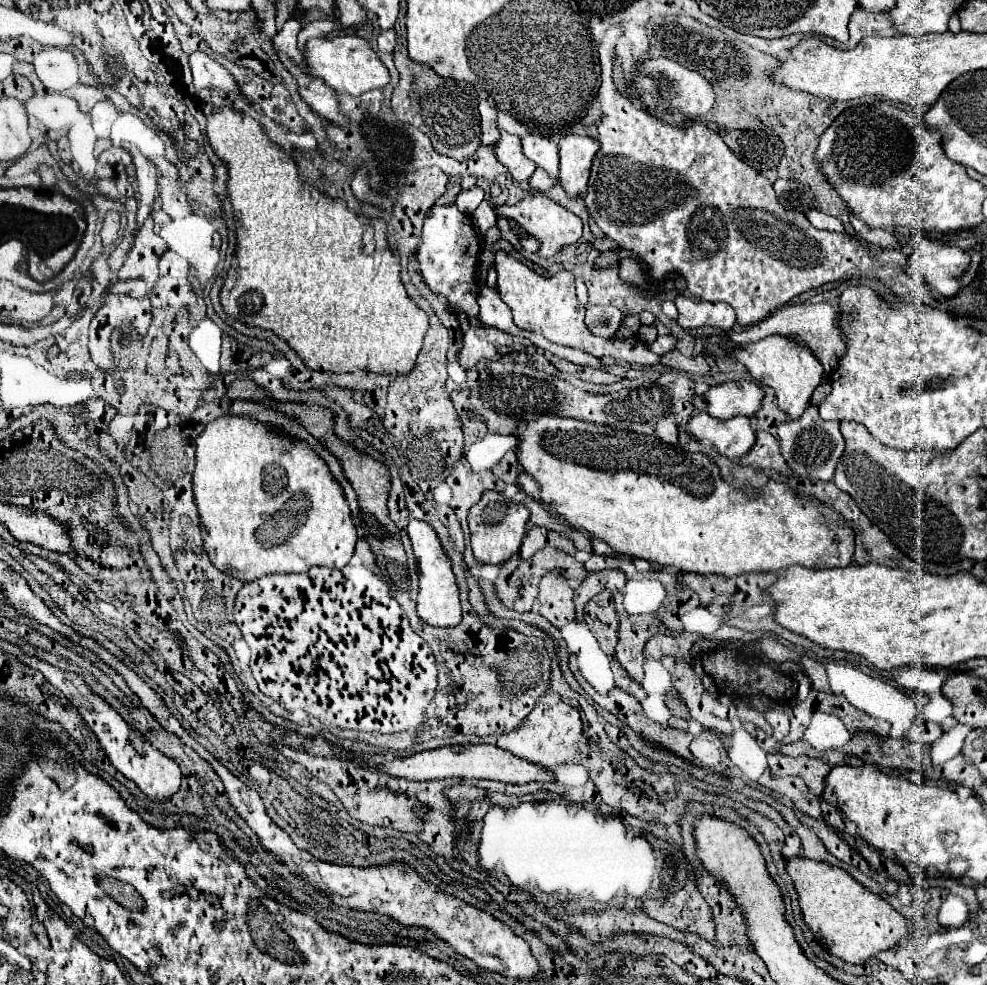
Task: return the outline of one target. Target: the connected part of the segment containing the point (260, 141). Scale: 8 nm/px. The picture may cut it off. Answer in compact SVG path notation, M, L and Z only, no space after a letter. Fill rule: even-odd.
M223 107L221 111L213 113L209 117L205 135L207 135L207 141L213 149L213 153L217 155L217 159L227 165L227 173L229 173L227 195L231 199L233 217L235 217L235 223L237 223L237 231L235 231L235 235L237 235L235 265L227 271L227 275L223 279L221 293L219 293L219 299L221 299L221 305L223 305L225 313L231 319L241 321L245 325L259 327L259 329L265 329L265 331L273 331L279 339L289 343L289 347L301 357L303 365L311 371L331 371L331 373L353 373L353 371L365 373L365 371L371 371L371 373L401 373L401 375L411 373L411 369L415 365L415 359L421 351L423 337L425 337L425 331L429 327L429 319L427 319L427 313L423 313L407 297L407 291L405 291L405 287L401 283L401 277L399 277L399 257L393 255L391 249L387 247L385 221L381 221L381 219L371 219L369 221L365 217L357 217L345 207L343 201L329 199L329 197L317 193L313 187L309 187L305 183L305 179L299 175L295 159L291 155L287 155L283 149L279 149L275 143L271 143L267 139L267 135L263 133L263 129L259 127L259 123L255 123L247 115L237 113L233 107ZM363 241L365 243L369 241L371 249L363 251L363 245L365 245Z

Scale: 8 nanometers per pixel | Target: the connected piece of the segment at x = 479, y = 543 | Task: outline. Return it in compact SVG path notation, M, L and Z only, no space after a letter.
M485 491L481 501L475 503L467 515L471 531L471 549L475 559L479 563L491 563L491 565L505 563L511 555L519 551L521 541L527 533L527 519L529 519L529 509L525 505L509 503L509 499L505 499L497 491Z

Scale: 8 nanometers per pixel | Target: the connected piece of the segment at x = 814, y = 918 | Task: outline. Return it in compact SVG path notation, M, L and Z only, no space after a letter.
M799 857L785 861L785 869L793 879L803 921L831 955L847 963L865 963L879 951L895 947L911 931L911 923L901 913L839 867Z

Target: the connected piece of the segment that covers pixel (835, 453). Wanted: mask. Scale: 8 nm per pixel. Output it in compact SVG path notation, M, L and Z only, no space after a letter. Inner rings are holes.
M809 405L805 413L799 419L785 421L777 429L779 443L781 443L781 455L795 471L795 477L801 479L813 479L813 481L831 481L835 473L835 465L845 449L845 441L839 431L839 421L825 421L819 417L819 411L815 405Z

